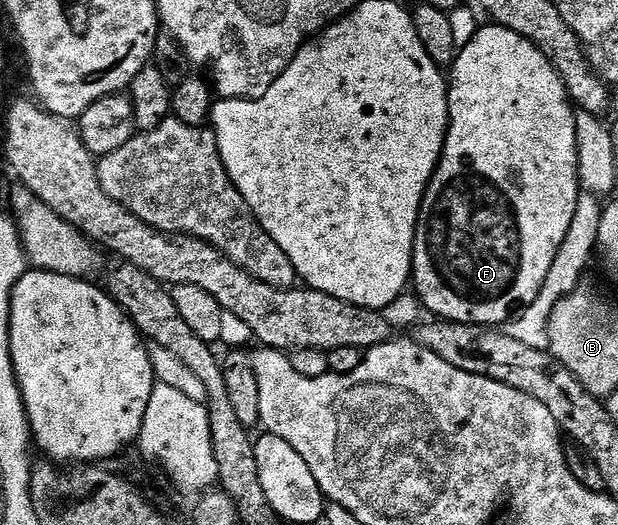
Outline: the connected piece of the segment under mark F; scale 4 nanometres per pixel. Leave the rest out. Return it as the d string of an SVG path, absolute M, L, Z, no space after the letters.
M481 26L476 36L467 45L459 48L456 61L450 68L448 137L444 143L444 155L436 167L428 192L424 195L420 224L416 227L416 245L412 263L414 291L420 296L426 309L437 320L449 323L471 323L477 329L496 329L502 325L499 323L507 324L517 312L527 308L528 304L540 296L560 246L566 241L566 233L570 233L570 225L574 221L576 206L582 194L575 125L577 112L568 97L568 90L564 88L562 77L556 72L552 62L526 37L505 27L487 26Z

